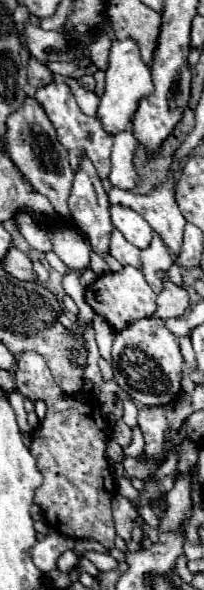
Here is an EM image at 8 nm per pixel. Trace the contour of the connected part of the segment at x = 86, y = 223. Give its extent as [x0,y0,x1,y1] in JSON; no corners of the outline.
[68,155,114,255]

